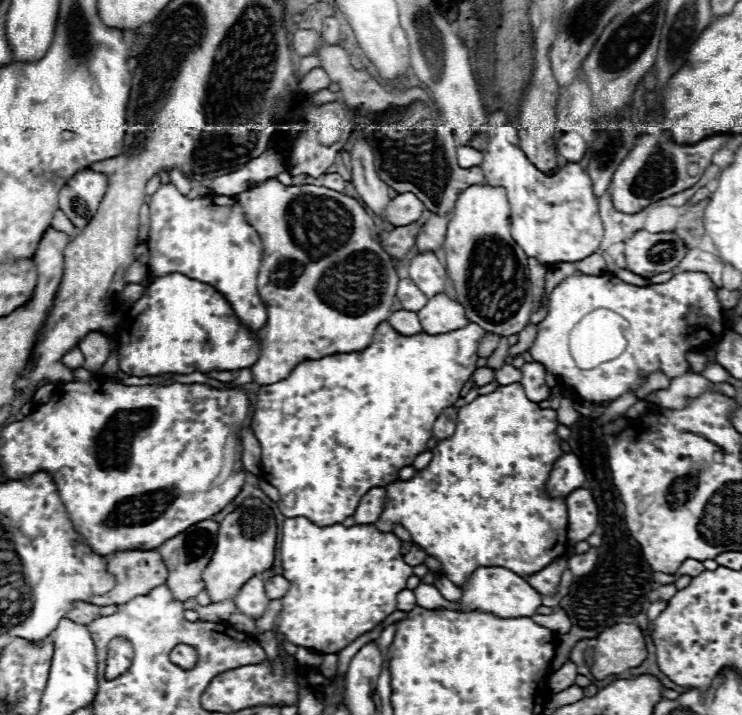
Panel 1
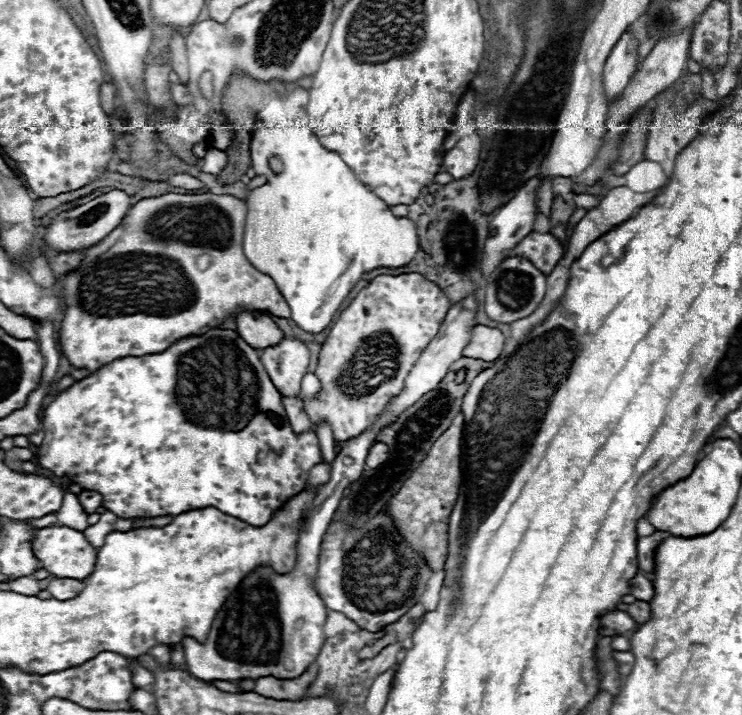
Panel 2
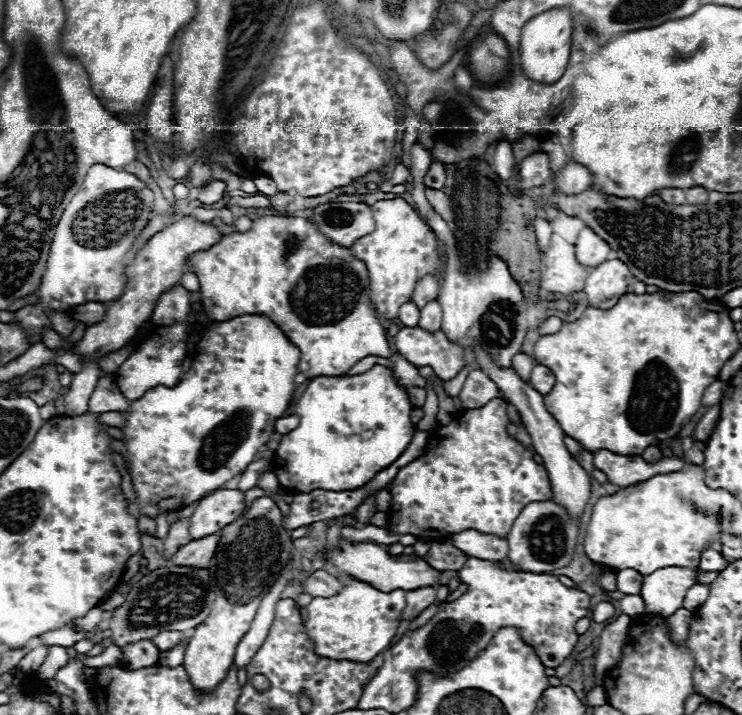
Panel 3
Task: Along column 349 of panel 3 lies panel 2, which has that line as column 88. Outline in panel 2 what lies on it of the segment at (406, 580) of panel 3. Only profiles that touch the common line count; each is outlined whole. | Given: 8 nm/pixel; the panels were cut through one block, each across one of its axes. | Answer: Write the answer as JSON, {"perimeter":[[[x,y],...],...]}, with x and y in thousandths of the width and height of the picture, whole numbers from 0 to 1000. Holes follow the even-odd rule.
{"perimeter":[[[84,733],[51,738],[43,752],[43,772],[59,797],[65,797],[70,806],[81,806],[81,808],[113,811],[116,806],[124,803],[124,797],[129,792],[129,766],[124,766],[124,761],[116,755],[116,750],[111,744],[84,736]]]}

